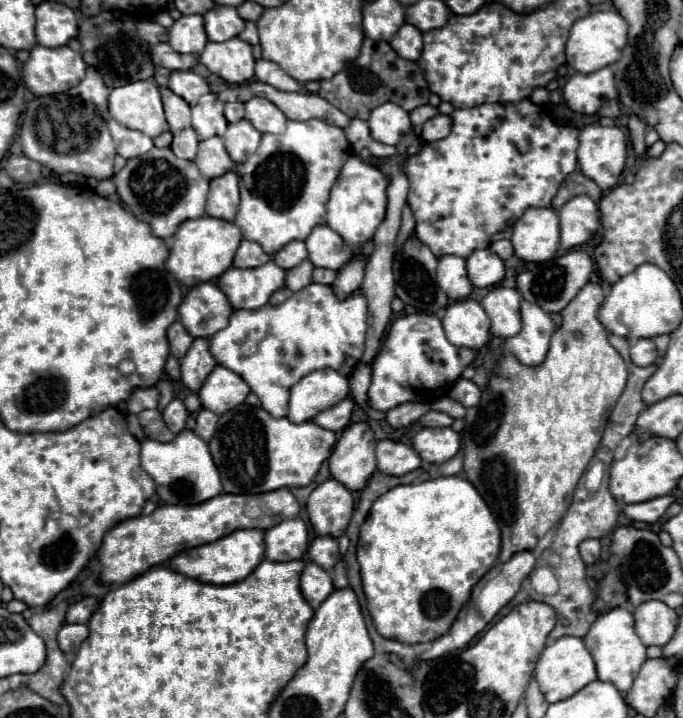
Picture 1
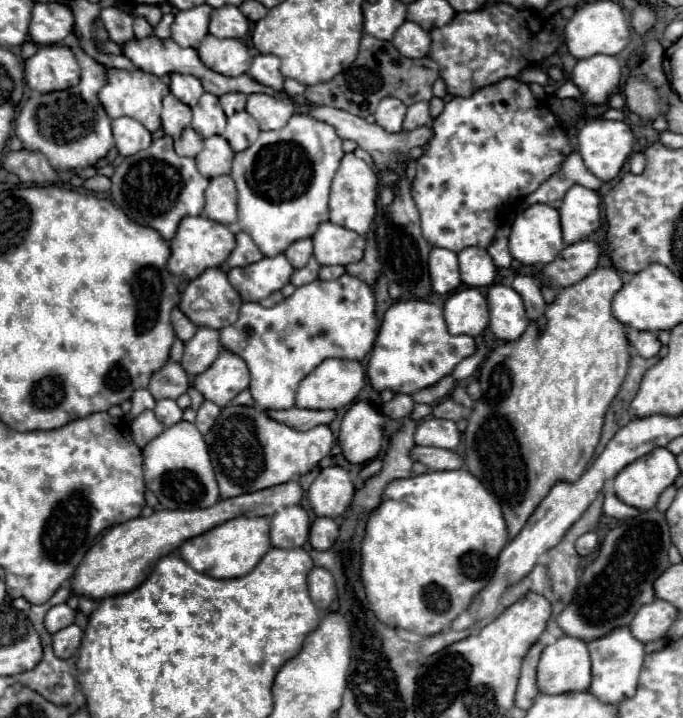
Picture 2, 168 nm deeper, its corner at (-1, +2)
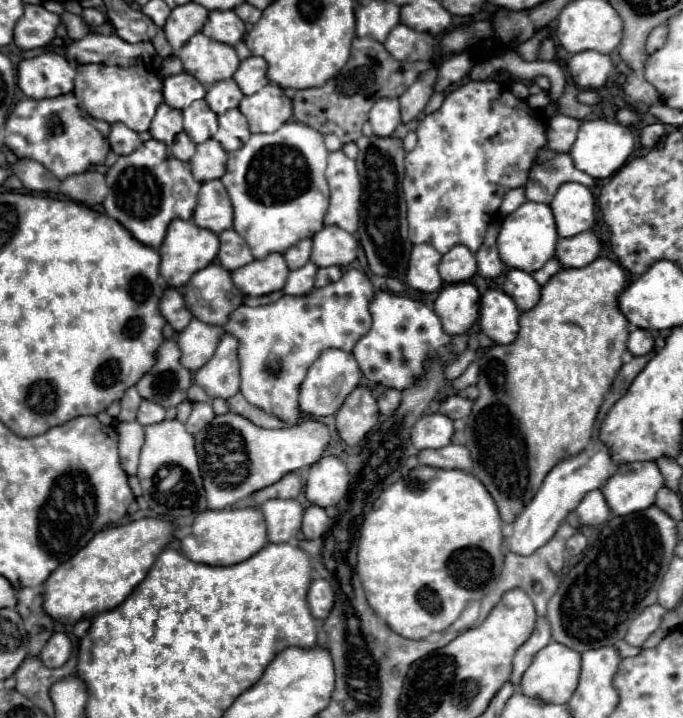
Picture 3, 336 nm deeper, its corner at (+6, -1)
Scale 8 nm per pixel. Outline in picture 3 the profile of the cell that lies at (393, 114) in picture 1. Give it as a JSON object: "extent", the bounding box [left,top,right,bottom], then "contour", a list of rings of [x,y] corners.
{"extent":[370,98,400,138],"contour":[[[380,98],[374,102],[370,110],[370,124],[376,136],[386,138],[392,136],[396,126],[400,124],[400,106],[396,98]]]}

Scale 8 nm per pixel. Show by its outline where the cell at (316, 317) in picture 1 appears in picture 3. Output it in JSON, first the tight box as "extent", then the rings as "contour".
{"extent":[224,268,374,426],"contour":[[[348,268],[338,282],[330,282],[320,290],[314,288],[306,296],[282,296],[280,300],[266,306],[250,308],[242,304],[238,310],[234,310],[224,330],[234,334],[240,342],[240,348],[238,348],[240,378],[242,378],[240,392],[244,394],[244,398],[252,406],[258,406],[260,410],[266,410],[268,414],[274,414],[276,418],[286,422],[286,426],[298,424],[300,418],[306,416],[298,406],[298,392],[300,392],[300,384],[306,378],[308,368],[320,356],[320,352],[328,348],[342,348],[346,352],[354,348],[358,338],[362,338],[366,330],[370,330],[368,304],[372,296],[374,296],[374,286],[370,278],[356,268]]]}

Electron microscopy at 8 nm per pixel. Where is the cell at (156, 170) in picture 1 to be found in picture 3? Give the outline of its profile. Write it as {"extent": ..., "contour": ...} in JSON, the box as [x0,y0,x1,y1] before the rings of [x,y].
{"extent":[104,140,200,248],"contour":[[[148,140],[144,142],[136,152],[128,154],[128,156],[120,156],[118,162],[106,172],[106,182],[108,182],[108,196],[104,200],[104,210],[110,218],[114,218],[116,222],[122,222],[122,226],[126,226],[126,230],[130,230],[130,234],[134,234],[134,238],[138,238],[138,242],[142,242],[144,246],[150,248],[158,248],[162,244],[162,238],[166,236],[166,226],[174,220],[174,218],[182,218],[182,220],[190,220],[194,214],[194,206],[196,206],[196,196],[200,190],[200,182],[196,182],[190,174],[190,164],[182,162],[178,158],[174,158],[164,142],[158,140]]]}

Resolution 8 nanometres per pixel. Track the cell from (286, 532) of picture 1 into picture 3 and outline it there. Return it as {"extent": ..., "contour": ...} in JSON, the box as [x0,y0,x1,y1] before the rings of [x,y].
{"extent":[260,498,302,542],"contour":[[[272,498],[260,506],[266,524],[268,524],[268,540],[270,542],[292,542],[296,540],[302,524],[302,504],[294,498],[280,500]]]}

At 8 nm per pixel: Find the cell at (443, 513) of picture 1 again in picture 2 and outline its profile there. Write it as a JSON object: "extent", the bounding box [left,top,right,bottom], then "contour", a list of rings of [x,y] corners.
{"extent":[361,471,507,637],"contour":[[[433,471],[397,479],[385,487],[381,505],[369,515],[361,543],[361,581],[369,609],[389,627],[415,631],[423,637],[435,635],[447,629],[487,585],[507,541],[507,527],[497,499],[469,471]]]}

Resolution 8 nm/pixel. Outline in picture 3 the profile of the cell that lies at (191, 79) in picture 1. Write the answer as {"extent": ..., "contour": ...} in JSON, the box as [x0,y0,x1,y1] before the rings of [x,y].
{"extent":[164,72,206,110],"contour":[[[186,72],[164,78],[164,102],[168,106],[174,106],[176,110],[184,110],[194,100],[200,100],[204,96],[206,96],[204,86]]]}

